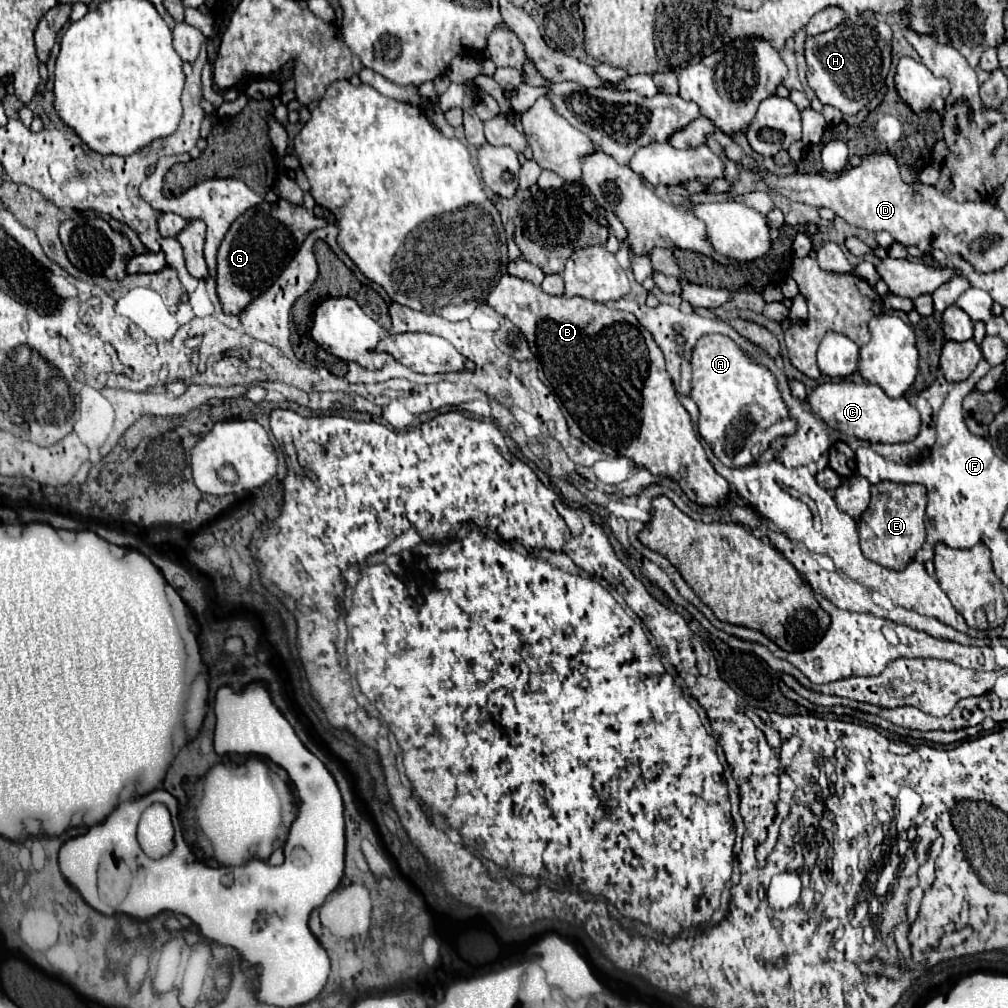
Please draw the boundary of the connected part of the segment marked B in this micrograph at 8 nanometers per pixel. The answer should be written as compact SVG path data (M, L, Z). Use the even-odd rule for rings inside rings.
M503 273L497 287L487 297L487 305L503 317L511 319L525 335L531 353L535 353L539 367L545 375L545 385L553 391L563 409L569 431L595 451L607 455L621 455L637 461L653 475L677 481L681 491L697 505L723 507L737 493L731 483L723 479L709 463L699 435L691 423L689 413L679 403L673 381L665 369L665 359L653 337L639 325L633 313L609 309L603 303L593 303L583 297L553 297L541 287L529 285L519 277Z

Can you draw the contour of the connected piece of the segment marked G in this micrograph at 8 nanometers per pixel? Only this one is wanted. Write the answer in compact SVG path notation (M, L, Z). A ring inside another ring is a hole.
M279 199L273 205L261 203L235 219L217 253L217 293L223 311L239 315L241 309L265 289L265 285L271 285L277 279L277 273L285 269L305 237L325 225L323 219L309 213L303 205L293 205L285 199Z

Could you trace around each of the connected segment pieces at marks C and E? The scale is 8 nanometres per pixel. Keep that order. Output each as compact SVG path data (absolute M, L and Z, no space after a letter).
M821 383L807 395L811 413L825 421L831 429L869 443L905 443L917 437L919 413L907 403L907 399L889 399L879 385L871 383Z
M881 483L871 487L871 503L859 521L863 555L887 569L905 569L925 543L925 505L927 491L923 485Z

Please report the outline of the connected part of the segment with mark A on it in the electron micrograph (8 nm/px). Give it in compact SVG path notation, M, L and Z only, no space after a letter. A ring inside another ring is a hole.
M723 335L701 337L691 355L691 369L691 399L699 407L699 435L723 465L751 465L769 449L771 441L795 433L795 421L789 417L773 373L755 365L731 339Z

